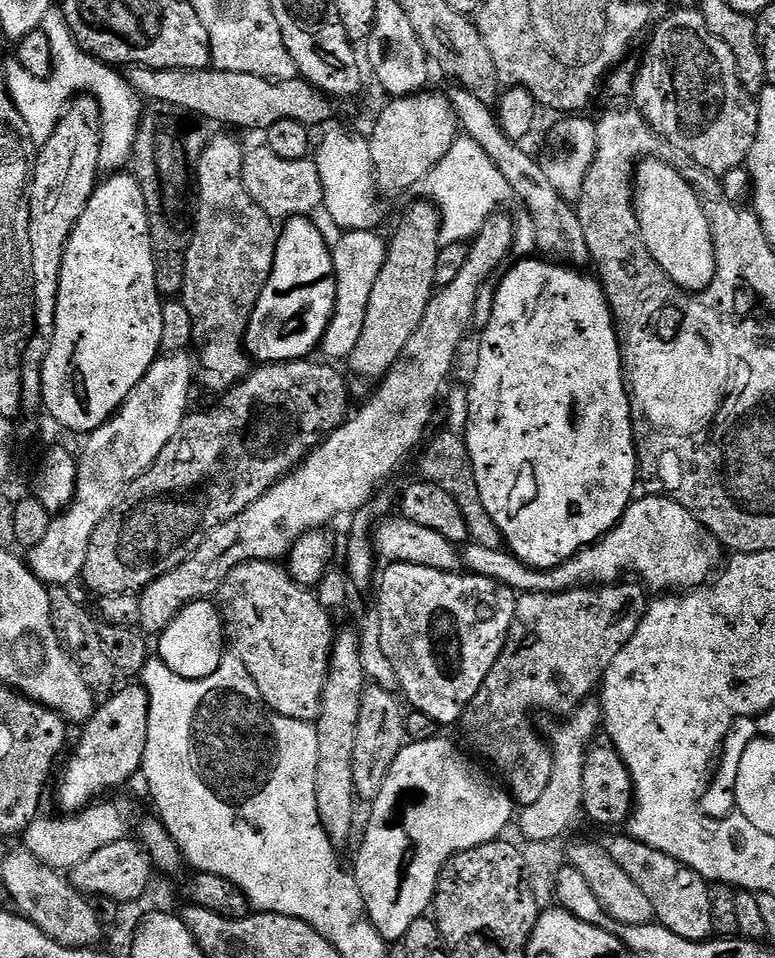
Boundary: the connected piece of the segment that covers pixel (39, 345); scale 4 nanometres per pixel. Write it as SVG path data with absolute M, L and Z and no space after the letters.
M81 94L68 105L54 134L39 149L34 160L32 182L28 185L30 206L30 258L32 259L32 305L36 326L24 345L22 374L23 407L40 408L42 404L42 374L40 366L46 362L58 314L58 286L62 278L62 258L70 242L78 218L86 210L96 189L100 167L100 134L102 113L100 103L93 96Z

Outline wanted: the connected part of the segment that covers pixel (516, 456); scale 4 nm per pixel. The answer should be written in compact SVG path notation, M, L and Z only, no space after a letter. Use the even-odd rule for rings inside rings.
M535 258L536 260L520 260L504 277L500 280L500 285L495 285L492 298L492 317L490 322L479 333L480 349L476 352L476 373L472 376L472 384L467 385L469 396L469 424L466 439L468 441L468 453L470 462L474 470L474 482L478 484L478 494L482 498L482 506L486 508L486 514L494 522L494 526L500 531L501 541L506 545L507 551L517 556L523 564L528 564L531 568L553 568L562 562L572 559L578 555L583 548L588 548L605 536L610 529L622 518L624 511L634 499L636 484L638 488L638 465L636 462L636 439L632 433L632 401L629 397L627 387L624 383L624 367L620 361L620 343L616 337L616 324L612 320L612 311L608 305L608 299L604 293L604 288L600 285L599 279L595 275L583 276L583 271L572 266L565 266L559 262L553 262L547 258Z

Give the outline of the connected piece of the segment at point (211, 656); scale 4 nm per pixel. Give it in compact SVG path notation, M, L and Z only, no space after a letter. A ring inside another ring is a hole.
M211 599L195 600L192 604L187 604L174 618L174 622L170 622L170 626L159 633L158 640L159 659L164 661L171 672L184 680L201 680L214 674L226 655L224 619L220 617L219 607Z

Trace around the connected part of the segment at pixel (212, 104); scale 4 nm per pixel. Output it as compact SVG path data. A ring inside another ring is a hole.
M132 66L127 69L126 79L137 96L145 101L185 108L197 118L213 120L216 124L229 124L232 128L266 130L274 126L274 122L289 120L302 122L309 130L316 130L319 124L331 118L334 105L333 97L303 78L267 80L254 74L227 72L211 66L194 70Z

